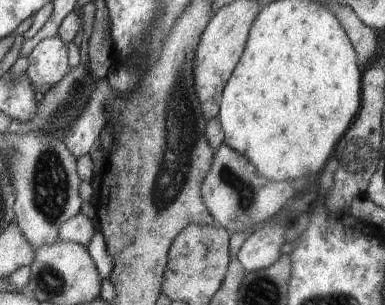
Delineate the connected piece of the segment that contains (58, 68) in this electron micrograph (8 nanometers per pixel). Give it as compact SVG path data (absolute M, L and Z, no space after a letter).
M58 36L40 41L27 55L27 76L34 87L58 83L72 67L68 65L68 48Z

